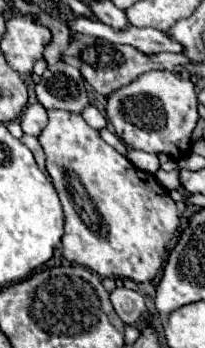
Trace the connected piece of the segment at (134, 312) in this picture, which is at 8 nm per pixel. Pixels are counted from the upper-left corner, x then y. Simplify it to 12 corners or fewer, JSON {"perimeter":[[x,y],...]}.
{"perimeter":[[117,287],[111,293],[115,313],[125,325],[145,313],[141,293]]}

